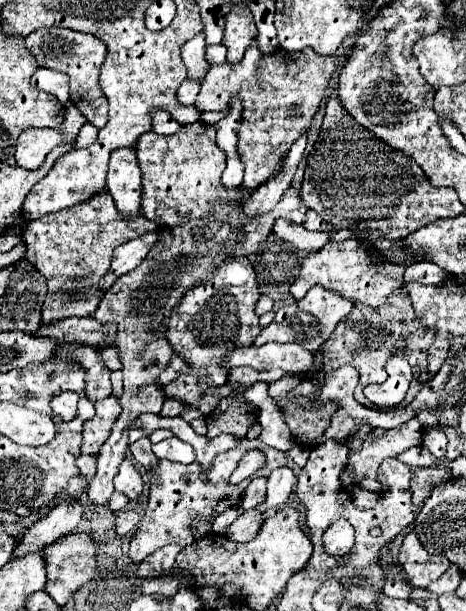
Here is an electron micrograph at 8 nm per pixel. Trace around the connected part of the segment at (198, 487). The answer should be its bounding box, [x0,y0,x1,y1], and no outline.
[129,438,287,562]

